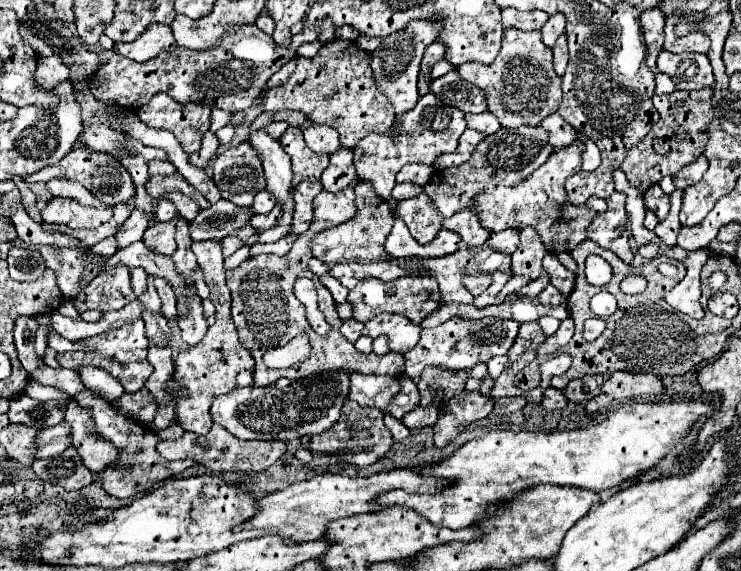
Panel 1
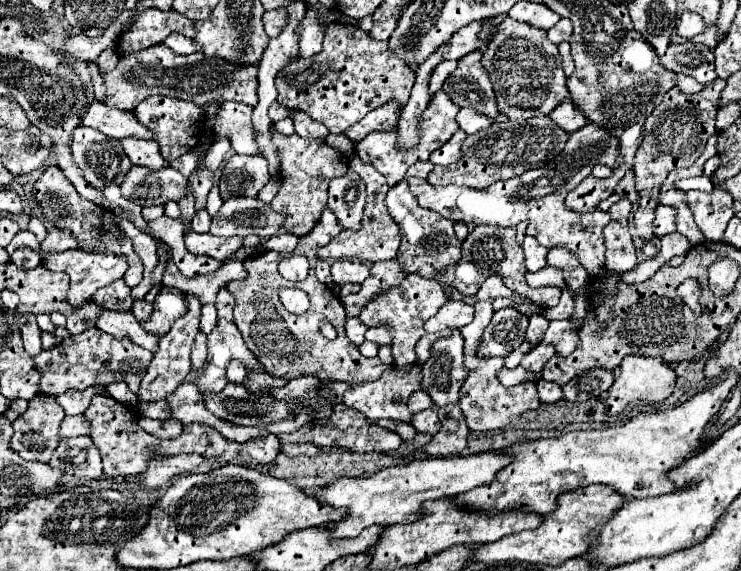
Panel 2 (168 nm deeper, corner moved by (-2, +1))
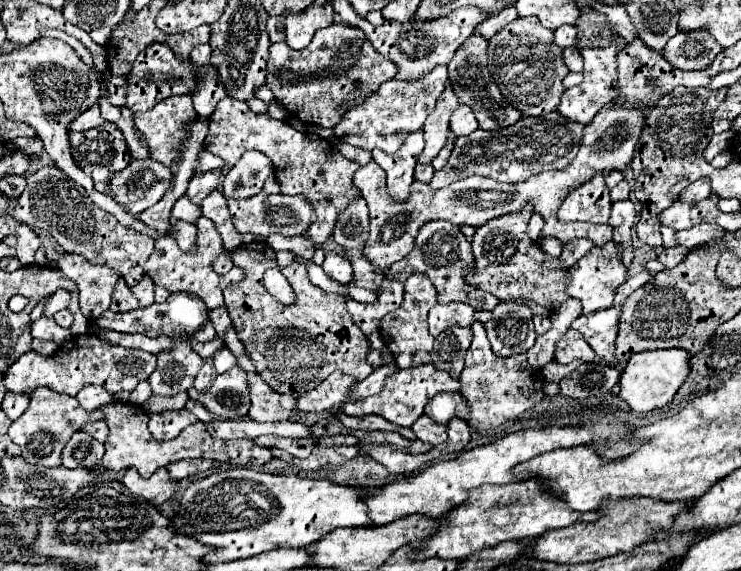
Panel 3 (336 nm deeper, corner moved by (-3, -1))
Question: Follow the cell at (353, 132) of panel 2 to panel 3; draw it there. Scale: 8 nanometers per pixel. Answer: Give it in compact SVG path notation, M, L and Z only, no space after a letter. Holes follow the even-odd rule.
M435 66L431 72L423 74L423 78L417 80L389 80L385 82L363 106L357 106L355 110L349 110L339 126L333 128L335 136L341 142L347 142L351 146L363 148L363 150L383 150L387 154L393 154L403 144L403 138L411 130L423 128L425 118L433 112L435 102L443 94L443 88L447 84L447 66Z

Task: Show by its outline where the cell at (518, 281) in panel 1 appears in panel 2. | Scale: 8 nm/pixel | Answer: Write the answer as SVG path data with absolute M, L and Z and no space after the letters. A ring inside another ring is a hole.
M546 266L536 274L528 272L526 280L528 280L530 286L554 286L554 288L560 288L560 290L568 290L562 272L558 272L558 268L552 268L552 266Z

